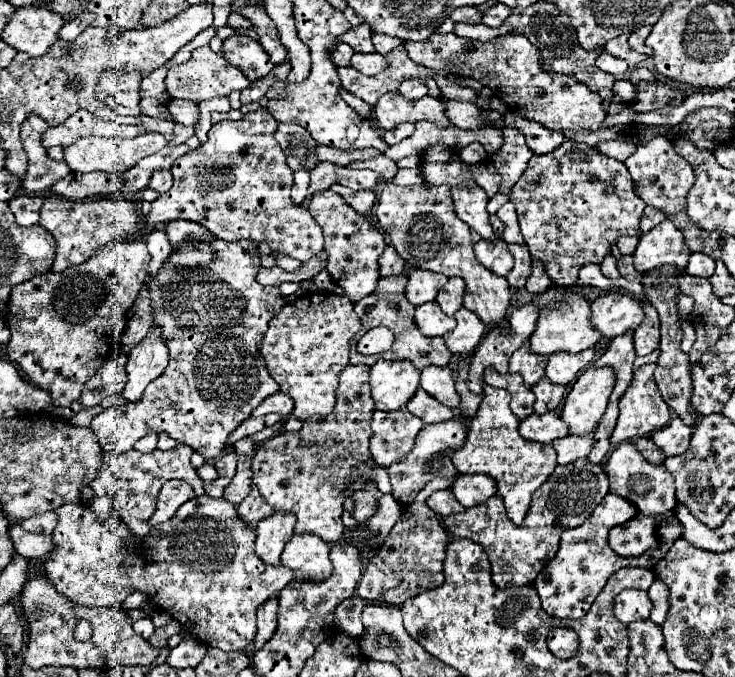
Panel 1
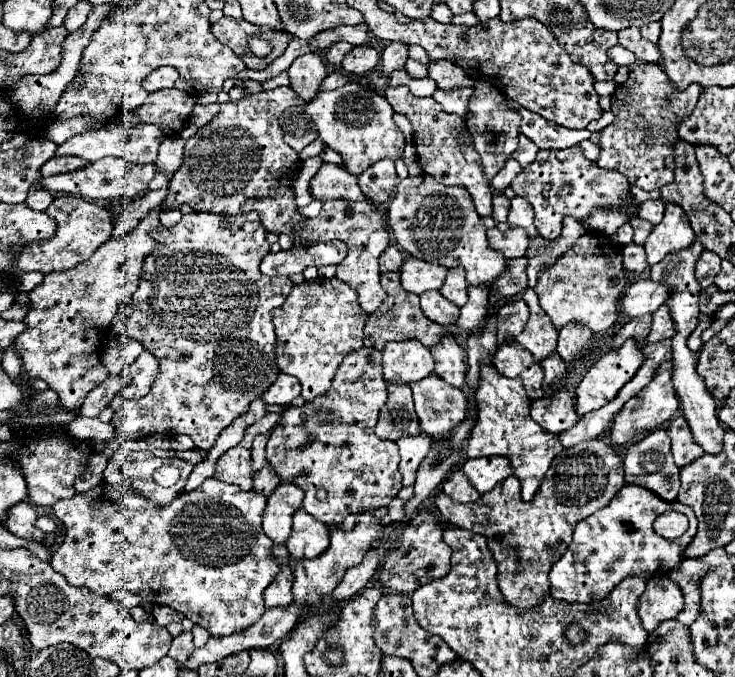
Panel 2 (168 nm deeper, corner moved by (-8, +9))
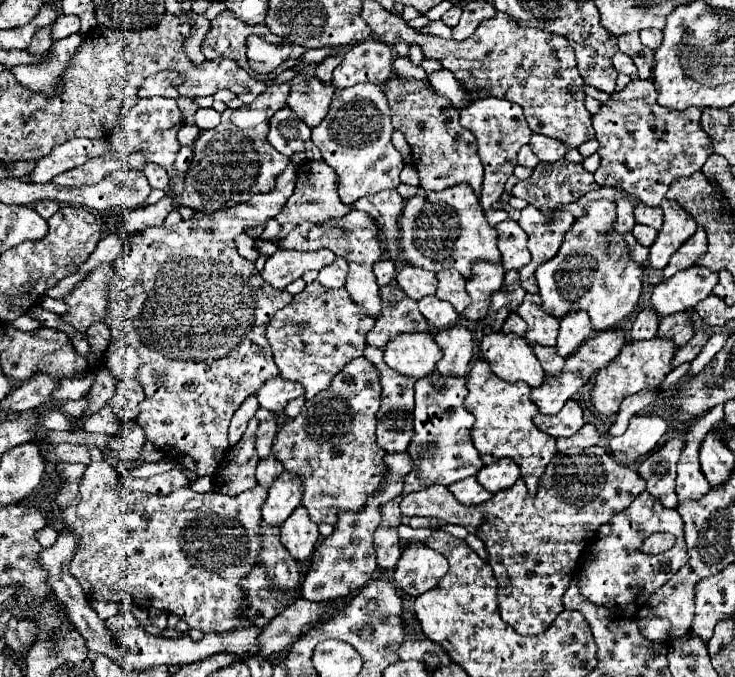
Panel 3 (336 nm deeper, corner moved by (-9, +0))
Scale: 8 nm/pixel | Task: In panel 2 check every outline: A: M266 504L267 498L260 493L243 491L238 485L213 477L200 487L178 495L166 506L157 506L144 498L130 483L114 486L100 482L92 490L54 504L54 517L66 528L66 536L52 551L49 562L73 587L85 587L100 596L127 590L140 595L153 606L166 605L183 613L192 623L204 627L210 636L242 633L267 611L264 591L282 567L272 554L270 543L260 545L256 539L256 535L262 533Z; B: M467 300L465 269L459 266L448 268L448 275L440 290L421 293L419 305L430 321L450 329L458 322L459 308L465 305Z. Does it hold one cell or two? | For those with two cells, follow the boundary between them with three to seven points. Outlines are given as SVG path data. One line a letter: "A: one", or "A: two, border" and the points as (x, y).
A: one
B: two, border (440, 290), (439, 292), (458, 308)

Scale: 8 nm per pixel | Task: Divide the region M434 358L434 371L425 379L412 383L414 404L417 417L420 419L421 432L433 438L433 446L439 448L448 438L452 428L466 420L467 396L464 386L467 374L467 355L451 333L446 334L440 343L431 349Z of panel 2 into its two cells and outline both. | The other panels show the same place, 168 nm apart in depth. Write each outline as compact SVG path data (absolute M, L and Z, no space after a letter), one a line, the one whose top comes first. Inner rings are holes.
M451 333L446 334L440 343L431 349L435 366L433 373L452 385L464 388L467 374L467 355Z
M433 372L425 379L412 383L410 388L414 391L413 402L417 417L420 419L421 432L431 436L433 446L439 448L451 434L452 428L466 420L468 401L464 388L452 387Z

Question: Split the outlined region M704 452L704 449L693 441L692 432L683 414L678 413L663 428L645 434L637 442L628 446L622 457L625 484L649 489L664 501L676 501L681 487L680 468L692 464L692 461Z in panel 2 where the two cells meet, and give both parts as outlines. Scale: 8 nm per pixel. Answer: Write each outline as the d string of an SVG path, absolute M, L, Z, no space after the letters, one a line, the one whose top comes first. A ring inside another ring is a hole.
M678 413L670 422L667 422L664 428L670 437L673 461L678 468L692 464L692 461L704 454L704 449L693 441L692 432L682 413Z
M664 427L645 434L637 442L629 445L622 458L625 484L649 489L664 501L672 502L677 500L681 487L680 468L673 461L671 440Z

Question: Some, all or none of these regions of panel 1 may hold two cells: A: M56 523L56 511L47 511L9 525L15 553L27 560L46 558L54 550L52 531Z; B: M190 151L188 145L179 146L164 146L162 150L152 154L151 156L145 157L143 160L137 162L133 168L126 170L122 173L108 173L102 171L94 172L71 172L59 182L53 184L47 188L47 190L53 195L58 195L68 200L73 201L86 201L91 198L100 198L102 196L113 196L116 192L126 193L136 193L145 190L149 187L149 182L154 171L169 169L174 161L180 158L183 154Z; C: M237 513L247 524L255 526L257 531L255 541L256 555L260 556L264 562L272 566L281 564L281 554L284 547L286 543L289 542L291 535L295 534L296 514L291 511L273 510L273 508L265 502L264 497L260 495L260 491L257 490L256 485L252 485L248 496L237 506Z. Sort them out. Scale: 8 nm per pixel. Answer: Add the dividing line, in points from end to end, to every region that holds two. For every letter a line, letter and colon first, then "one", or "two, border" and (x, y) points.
A: two, border (18, 522), (21, 527), (32, 533), (51, 535)
B: one
C: two, border (275, 511), (262, 518), (256, 524), (256, 527)

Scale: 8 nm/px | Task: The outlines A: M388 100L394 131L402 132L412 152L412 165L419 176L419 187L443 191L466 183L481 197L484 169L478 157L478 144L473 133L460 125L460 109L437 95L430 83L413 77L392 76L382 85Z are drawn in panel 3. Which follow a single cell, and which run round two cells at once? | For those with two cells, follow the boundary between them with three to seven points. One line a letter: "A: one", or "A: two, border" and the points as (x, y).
A: one

